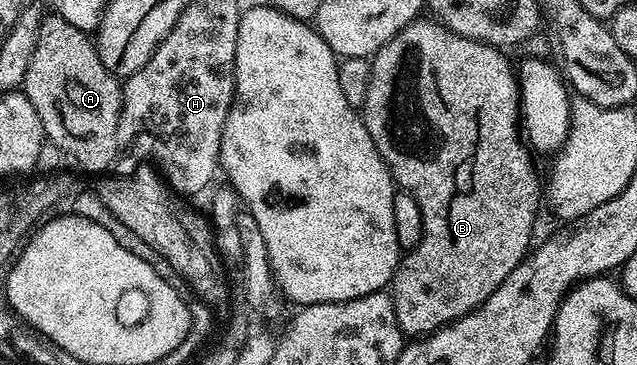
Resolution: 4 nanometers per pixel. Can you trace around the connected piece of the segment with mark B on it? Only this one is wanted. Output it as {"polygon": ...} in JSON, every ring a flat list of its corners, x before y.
{"polygon":[[418,18,406,24,404,28,400,28,372,57,373,65,369,68,369,81,365,84,365,101,359,104,359,115,367,126,367,134,371,134,371,142,375,142,375,150,379,150,387,170,392,174,394,185,402,192,409,192,411,198,419,202,419,214,423,214,423,238,419,246,402,255,391,281,395,318,406,337,427,336,430,332,436,332,438,328,444,328,446,324,455,322,466,316,468,312,476,310,505,281,507,274,511,274,511,270,521,265,521,261,529,255,531,245,534,243,533,227,537,224,537,207,543,204,543,180,533,173,532,158,534,157,519,127,523,120,519,76,514,65,512,68,505,56,508,55,502,49,453,33,451,29,445,28,433,18]]}

